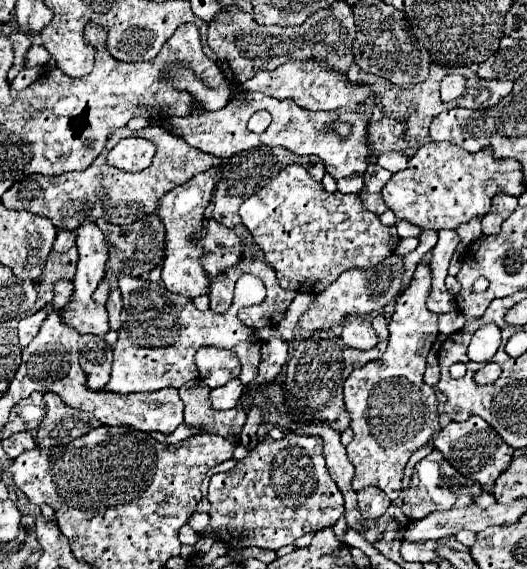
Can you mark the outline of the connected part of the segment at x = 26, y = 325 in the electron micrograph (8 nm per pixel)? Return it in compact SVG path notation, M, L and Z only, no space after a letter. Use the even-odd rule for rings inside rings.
M41 308L39 312L35 312L35 314L25 316L25 318L19 320L19 334L17 334L17 336L19 336L19 344L21 344L21 348L25 348L25 346L33 340L33 336L37 334L41 322L45 320L47 312L49 312L49 308Z

